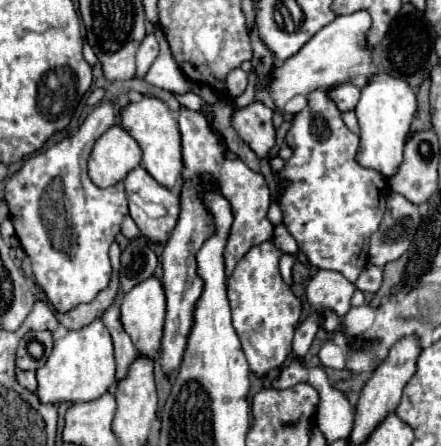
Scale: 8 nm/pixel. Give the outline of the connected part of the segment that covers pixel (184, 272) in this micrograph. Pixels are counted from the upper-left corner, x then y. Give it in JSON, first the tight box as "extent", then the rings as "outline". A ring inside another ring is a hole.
{"extent":[160,105,274,373],"outline":[[[180,105],[178,125],[180,125],[180,133],[182,133],[182,161],[184,161],[182,181],[184,181],[184,185],[182,185],[182,193],[180,193],[180,201],[182,201],[180,219],[164,247],[164,253],[162,253],[162,269],[164,269],[162,285],[166,291],[166,303],[168,303],[164,337],[162,337],[162,359],[160,359],[164,373],[178,369],[182,363],[188,335],[194,325],[194,309],[204,291],[204,281],[196,273],[198,271],[196,253],[204,245],[204,241],[216,233],[216,227],[212,223],[212,213],[208,211],[206,201],[202,197],[204,189],[212,187],[216,193],[220,193],[224,199],[228,199],[230,207],[232,207],[234,223],[232,223],[232,229],[230,229],[230,235],[228,235],[228,241],[224,247],[226,277],[232,275],[234,267],[248,253],[248,249],[252,249],[264,241],[270,241],[272,229],[274,229],[266,217],[266,211],[270,207],[270,189],[268,189],[264,177],[260,173],[252,171],[238,157],[228,155],[228,149],[222,143],[220,135],[216,131],[212,131],[208,119],[202,113],[190,111],[184,105]]]}

